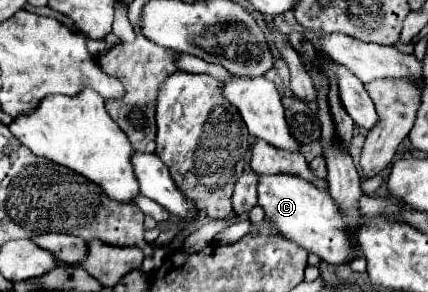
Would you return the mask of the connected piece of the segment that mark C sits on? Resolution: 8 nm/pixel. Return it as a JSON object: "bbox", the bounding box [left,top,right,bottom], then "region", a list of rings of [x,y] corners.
{"bbox":[257,172,359,264],"region":[[[287,172],[259,176],[257,192],[257,204],[265,210],[265,220],[277,228],[277,234],[283,240],[291,240],[293,244],[303,246],[309,254],[317,254],[329,264],[347,264],[359,256],[355,244],[347,238],[345,218],[339,214],[337,206],[325,190],[315,188],[315,184],[303,180],[301,176],[291,176]]]}

